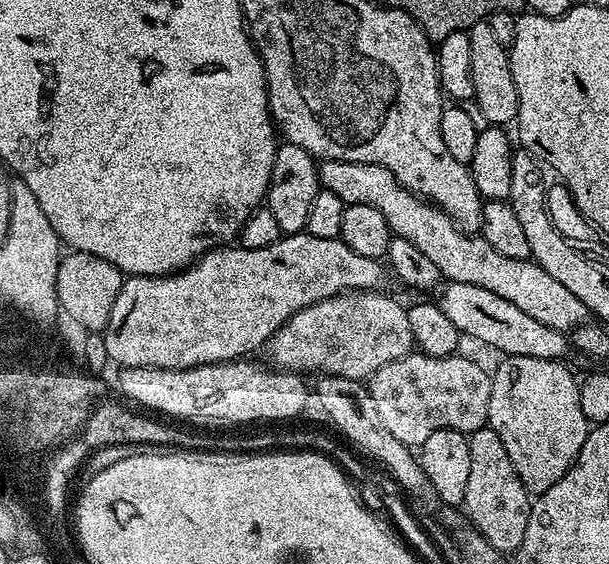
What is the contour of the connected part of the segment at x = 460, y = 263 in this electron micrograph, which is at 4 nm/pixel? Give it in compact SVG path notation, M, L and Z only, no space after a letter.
M322 160L318 164L317 170L322 189L331 191L331 195L339 195L339 199L343 199L346 206L375 207L379 211L379 215L383 215L383 219L387 219L390 234L394 237L411 239L411 243L415 243L415 247L419 247L419 251L423 251L423 255L427 255L427 259L431 259L431 263L435 263L435 267L439 267L445 281L471 283L474 287L484 287L485 290L500 295L502 299L507 299L507 303L515 303L515 307L519 307L519 311L531 315L531 319L539 319L539 323L543 323L546 327L572 331L575 327L586 324L590 320L589 309L583 307L583 303L579 303L579 299L575 299L575 295L571 295L571 291L567 291L567 287L563 287L563 283L559 283L554 277L547 275L547 271L543 271L543 267L539 267L536 261L507 259L507 255L499 255L499 251L492 249L491 243L484 241L481 236L465 233L442 209L438 209L430 201L426 201L424 197L416 197L409 189L404 189L395 179L395 175L391 175L391 171L367 163L327 160Z

